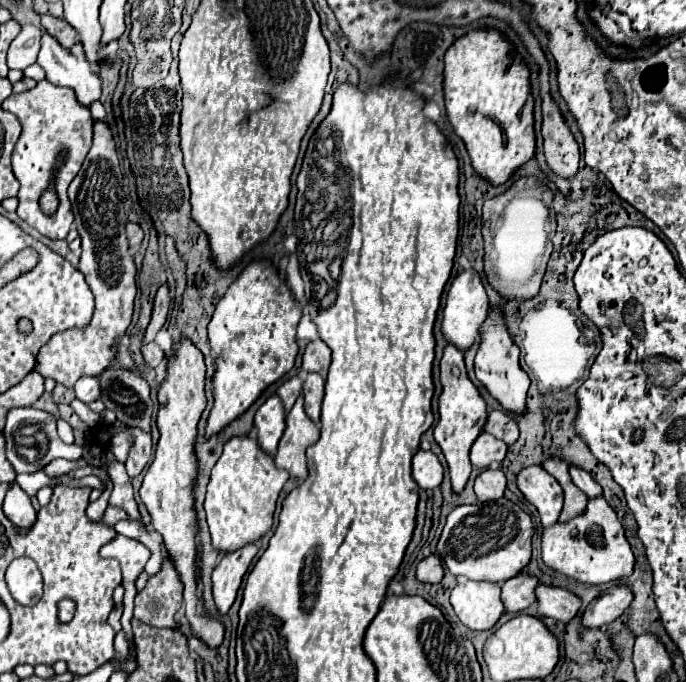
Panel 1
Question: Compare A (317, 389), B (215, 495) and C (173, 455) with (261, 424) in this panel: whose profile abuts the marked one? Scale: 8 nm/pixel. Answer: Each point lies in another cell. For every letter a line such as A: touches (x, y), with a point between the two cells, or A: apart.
A: apart
B: touches (260, 447)
C: apart

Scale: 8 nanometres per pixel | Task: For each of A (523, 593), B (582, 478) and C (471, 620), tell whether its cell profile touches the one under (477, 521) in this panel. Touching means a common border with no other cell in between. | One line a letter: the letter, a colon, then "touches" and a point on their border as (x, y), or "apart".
A: touches (513, 576)
B: apart
C: touches (480, 580)

